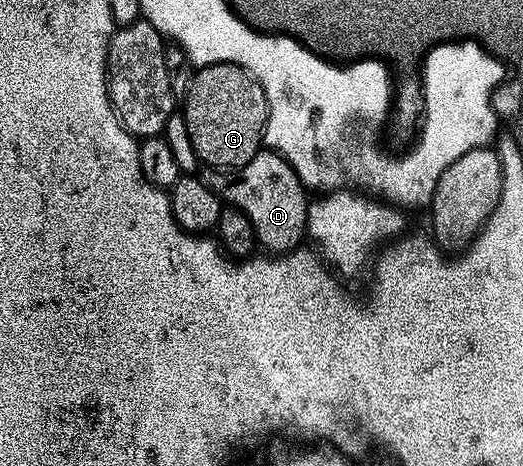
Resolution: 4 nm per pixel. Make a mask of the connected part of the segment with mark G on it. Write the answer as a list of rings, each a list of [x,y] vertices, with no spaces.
[[[219,62],[200,67],[189,85],[182,115],[200,162],[215,169],[240,169],[247,165],[255,153],[262,150],[266,123],[271,114],[265,88],[249,71],[234,63]]]

